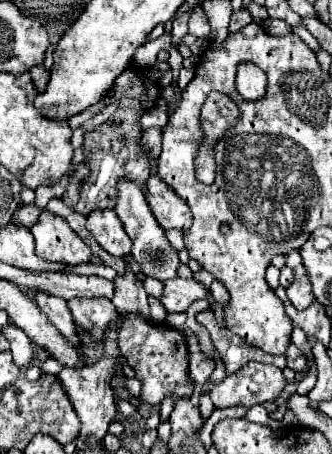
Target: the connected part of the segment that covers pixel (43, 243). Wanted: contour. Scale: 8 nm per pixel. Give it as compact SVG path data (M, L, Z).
M42 210L38 222L34 222L30 232L36 242L36 254L44 260L62 264L84 264L92 256L92 250L68 226L68 222L48 210Z

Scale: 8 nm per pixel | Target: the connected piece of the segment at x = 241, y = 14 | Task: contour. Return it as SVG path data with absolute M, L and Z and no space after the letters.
M236 10L234 14L232 14L232 20L230 20L230 32L236 32L236 30L240 30L240 28L244 28L246 24L250 24L252 22L252 16L248 14L248 10Z

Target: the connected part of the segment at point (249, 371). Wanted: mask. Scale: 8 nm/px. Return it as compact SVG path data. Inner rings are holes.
M248 362L238 372L226 376L218 386L214 386L210 398L214 408L246 406L274 402L284 390L286 380L276 366Z

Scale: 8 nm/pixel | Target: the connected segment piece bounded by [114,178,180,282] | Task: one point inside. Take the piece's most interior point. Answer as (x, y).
(150, 247)

